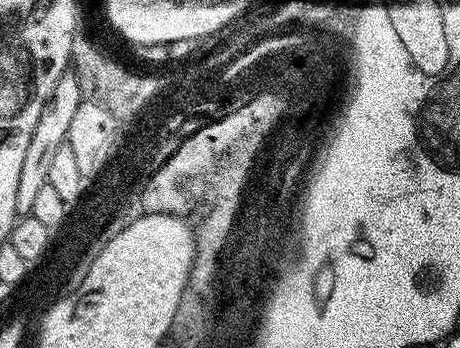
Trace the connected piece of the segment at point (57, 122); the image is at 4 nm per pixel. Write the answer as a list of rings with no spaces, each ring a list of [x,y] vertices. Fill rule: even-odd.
[[[68,72],[60,76],[47,106],[41,108],[41,116],[37,116],[37,124],[33,127],[33,136],[29,140],[29,149],[26,150],[25,161],[21,164],[21,177],[17,180],[17,211],[20,215],[30,215],[33,200],[41,193],[41,188],[48,186],[49,163],[52,162],[57,148],[61,148],[61,144],[67,141],[69,124],[83,101],[85,88],[79,83],[78,74]]]

